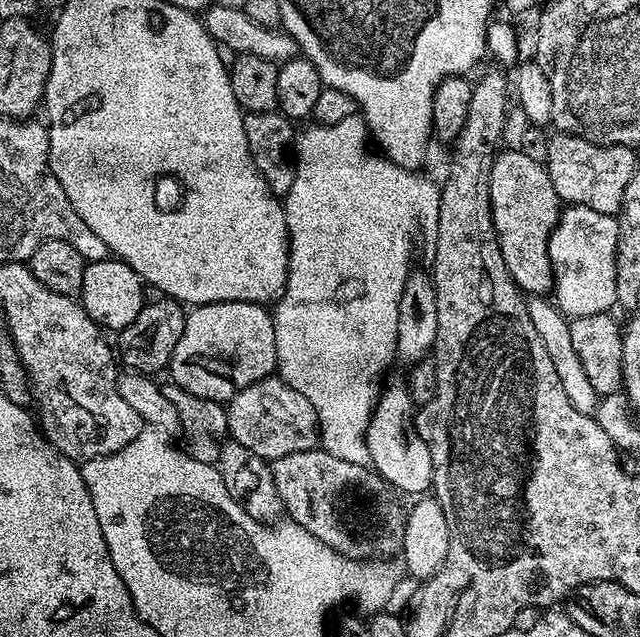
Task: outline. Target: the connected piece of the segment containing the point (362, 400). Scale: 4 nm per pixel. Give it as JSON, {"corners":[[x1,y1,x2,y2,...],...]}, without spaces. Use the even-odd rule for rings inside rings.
{"corners":[[343,121,332,126,311,124,311,127,304,134,302,131,294,139,293,150,297,155,293,162,295,179,293,180,293,188,289,188,283,202,287,233,291,243,291,259,287,269,287,287,282,296,279,297,278,302,274,303,273,317,275,320,275,355,278,373,281,375,282,381,287,382,297,392,303,393,312,402,319,418,319,437,322,449,341,460,367,464,371,461,367,447,367,426,371,423,371,415,375,412,375,405,379,400,381,387,384,385,383,373,390,368,391,361,394,363,397,358,395,345,397,344,399,305,401,304,401,294,405,288,405,280,412,269,411,233,418,226,427,233,427,236,433,236,437,232,440,187,436,183,434,186,429,179,422,178,422,173,405,170,387,161,382,153,373,149,366,125,351,125,353,124,350,121]]}

